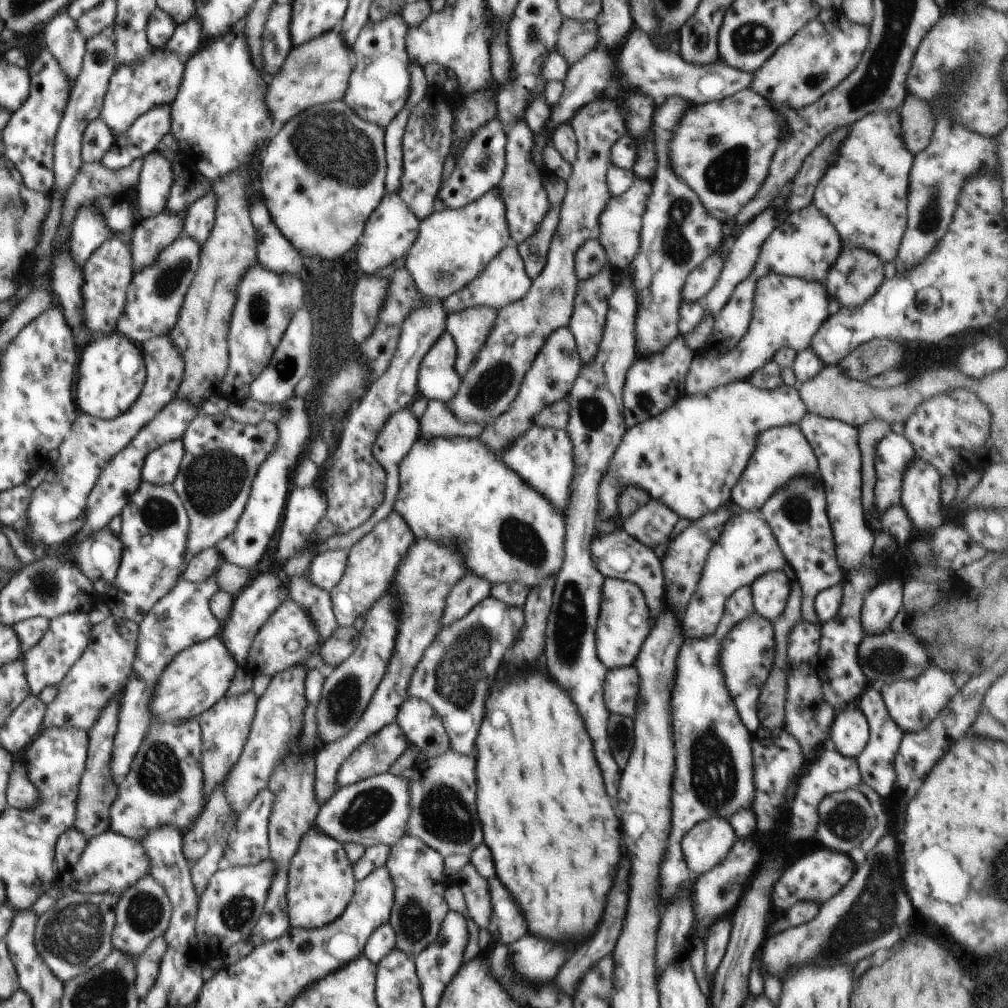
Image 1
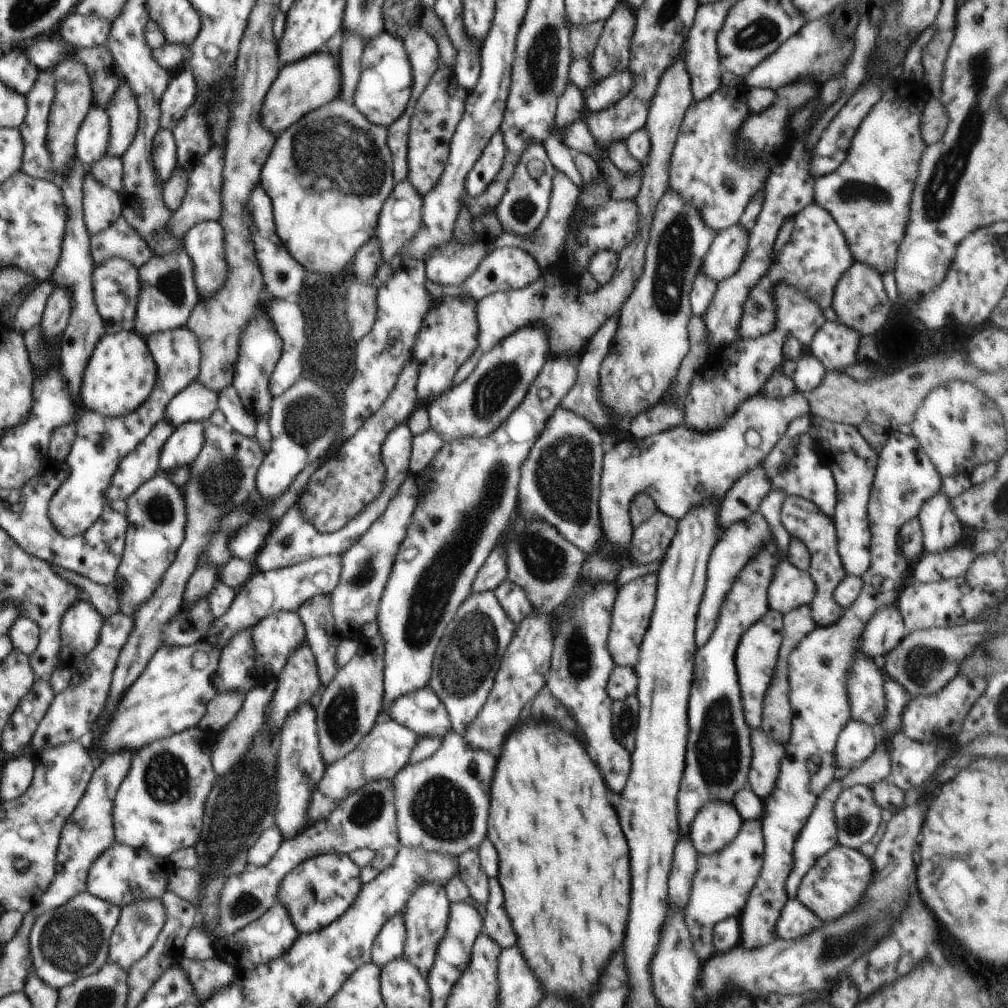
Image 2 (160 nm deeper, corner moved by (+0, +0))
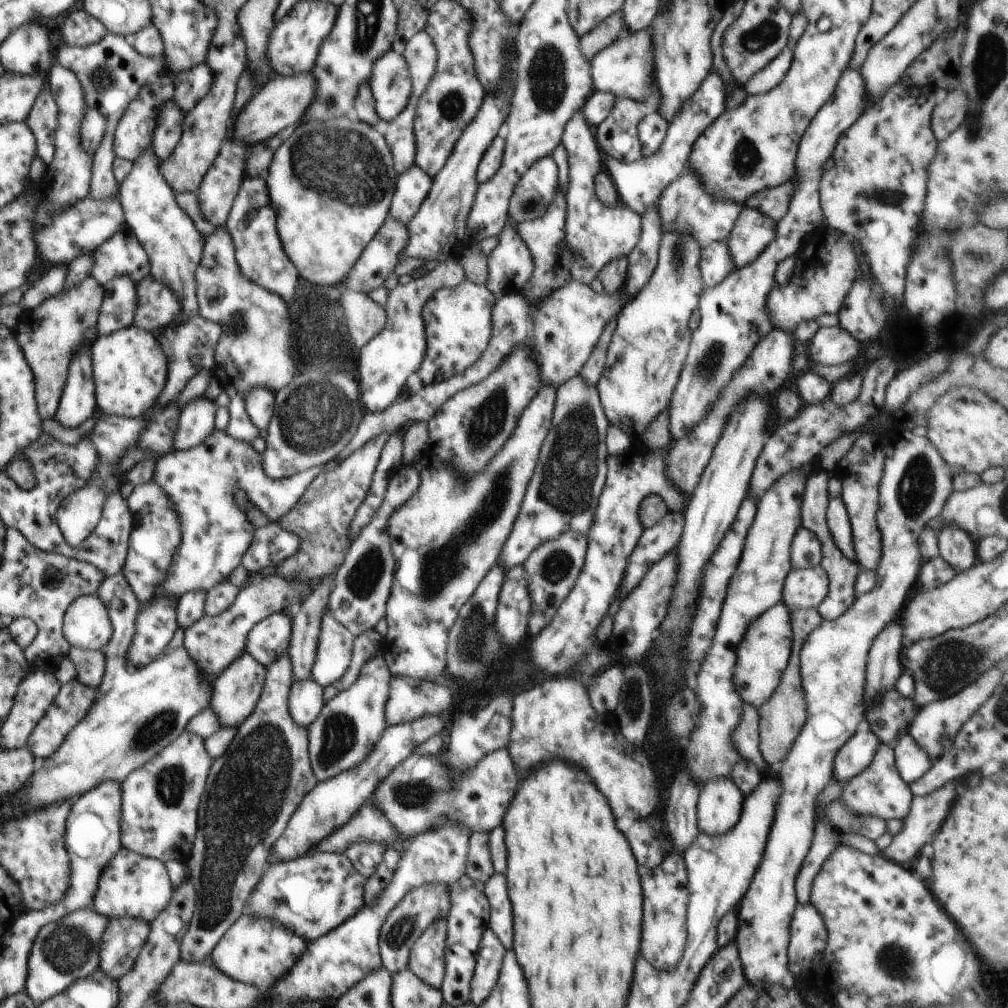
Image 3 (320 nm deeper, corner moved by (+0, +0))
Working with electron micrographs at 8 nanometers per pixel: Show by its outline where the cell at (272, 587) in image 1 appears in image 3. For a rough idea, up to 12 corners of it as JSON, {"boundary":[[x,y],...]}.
{"boundary":[[243,652],[213,682],[222,728],[238,728],[262,696],[267,668]]}

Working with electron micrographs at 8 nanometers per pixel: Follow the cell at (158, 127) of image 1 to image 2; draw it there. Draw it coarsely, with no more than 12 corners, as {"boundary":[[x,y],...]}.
{"boundary":[[187,65],[171,74],[160,101],[160,129],[170,129],[196,97]]}

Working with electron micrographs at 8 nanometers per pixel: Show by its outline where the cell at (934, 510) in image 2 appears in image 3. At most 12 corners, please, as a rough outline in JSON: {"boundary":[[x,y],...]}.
{"boundary":[[943,525],[936,534],[940,556],[956,574],[978,562],[968,533]]}

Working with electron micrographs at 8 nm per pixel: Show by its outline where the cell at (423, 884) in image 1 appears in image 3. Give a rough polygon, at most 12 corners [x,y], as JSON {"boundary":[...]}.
{"boundary":[[446,919],[415,942],[407,968],[439,991],[445,977]]}

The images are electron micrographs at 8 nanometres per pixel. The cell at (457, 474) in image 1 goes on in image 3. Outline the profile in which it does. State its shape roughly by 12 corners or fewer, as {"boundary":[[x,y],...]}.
{"boundary":[[568,531],[523,562],[532,638],[582,572],[587,537]]}

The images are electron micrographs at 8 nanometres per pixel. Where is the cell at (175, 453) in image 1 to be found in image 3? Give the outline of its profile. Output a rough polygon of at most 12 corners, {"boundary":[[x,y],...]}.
{"boundary":[[208,397],[187,402],[173,450],[188,450],[215,429],[218,404]]}

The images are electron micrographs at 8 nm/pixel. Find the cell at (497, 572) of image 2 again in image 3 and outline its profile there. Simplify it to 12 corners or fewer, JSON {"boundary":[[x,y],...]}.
{"boundary":[[580,375],[556,393],[497,563],[585,537],[607,479],[611,422]]}

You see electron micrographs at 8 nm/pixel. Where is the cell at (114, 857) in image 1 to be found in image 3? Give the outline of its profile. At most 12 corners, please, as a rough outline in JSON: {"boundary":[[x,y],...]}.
{"boundary":[[122,847],[92,910],[150,924],[174,891],[163,862]]}

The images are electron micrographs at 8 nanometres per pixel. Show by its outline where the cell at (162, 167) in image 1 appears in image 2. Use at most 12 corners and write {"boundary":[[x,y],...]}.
{"boundary":[[173,131],[153,138],[152,158],[163,184],[177,168]]}

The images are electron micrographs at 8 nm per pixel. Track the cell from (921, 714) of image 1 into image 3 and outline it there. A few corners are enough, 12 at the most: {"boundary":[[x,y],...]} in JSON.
{"boundary":[[994,666],[959,693],[922,706],[908,733],[930,758],[994,694]]}

